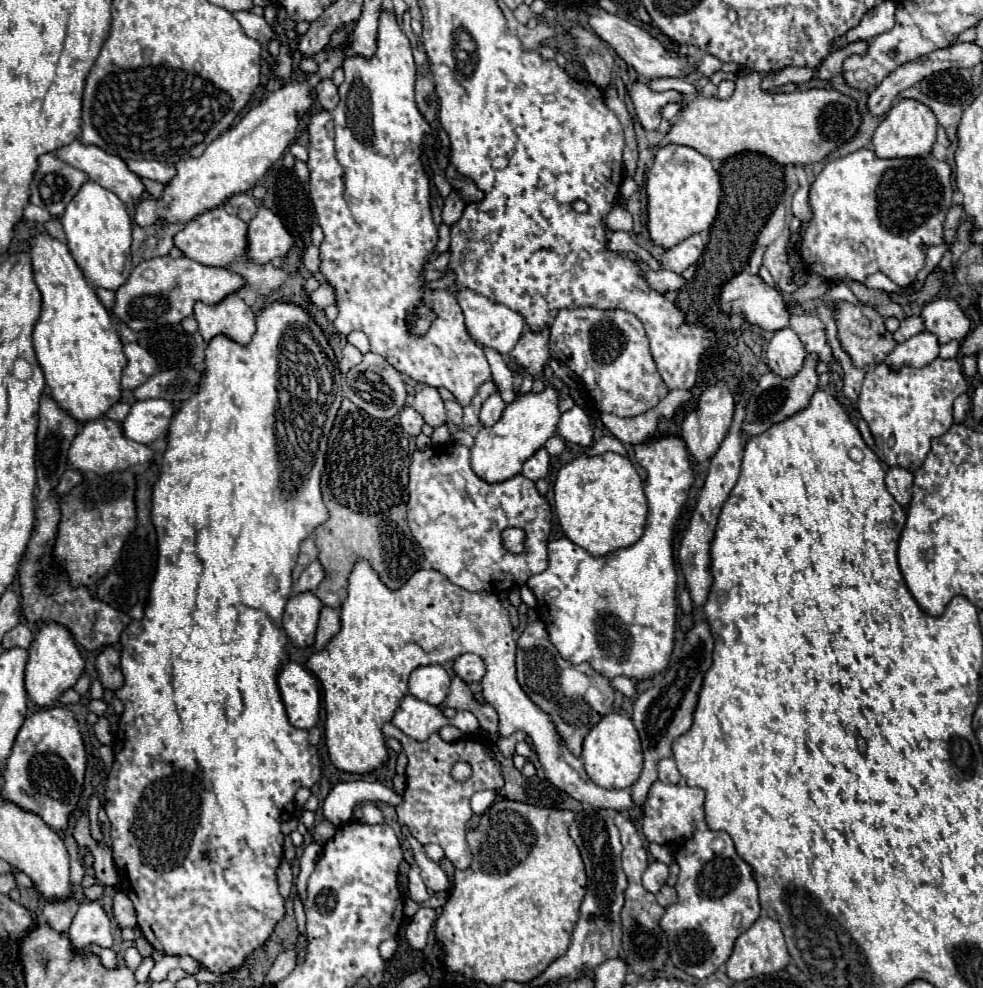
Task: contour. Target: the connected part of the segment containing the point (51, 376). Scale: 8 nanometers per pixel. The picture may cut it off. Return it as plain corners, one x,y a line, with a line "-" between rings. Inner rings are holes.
38,233
28,239
28,247
34,281
42,295
42,311
32,341
50,397
76,421
98,419
118,403
122,393
120,377
126,357
114,321
64,243
48,233

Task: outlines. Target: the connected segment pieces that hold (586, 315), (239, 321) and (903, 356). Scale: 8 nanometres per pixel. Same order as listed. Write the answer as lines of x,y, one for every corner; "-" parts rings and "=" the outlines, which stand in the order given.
592,307
560,311
550,327
550,351
552,351
552,357
566,363
584,381
586,391
594,399
596,407
604,413
612,413
618,417
636,417
656,407
668,395
668,387
658,375
656,363
652,359
650,341
644,331
644,325
636,315
628,311
620,311
620,309
604,311
604,309
592,309
=
238,293
226,295
226,299
216,305
206,305
202,301
194,303
194,317
204,341
210,341
214,335
224,333
234,341
246,345
256,331
254,311
242,301
=
922,331
904,343
898,343
896,349
886,357
886,365
892,367
894,371
900,369
902,365
910,367
926,367
938,357
938,337
930,331

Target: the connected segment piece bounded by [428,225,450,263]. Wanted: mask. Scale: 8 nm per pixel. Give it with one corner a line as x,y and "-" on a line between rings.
440,225
440,229
438,229
438,243
436,243
434,251
430,253
428,261
430,263
436,261
440,257
440,253
444,253
448,249
448,245
450,245
450,227
448,225

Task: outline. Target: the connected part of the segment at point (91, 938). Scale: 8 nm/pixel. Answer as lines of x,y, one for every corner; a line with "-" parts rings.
88,901
78,907
78,913
74,915
68,937
70,937
70,945
74,949
82,949
90,943
98,943
102,947
112,947
110,919
104,913
100,901

